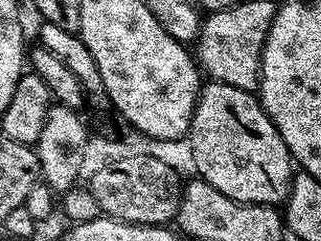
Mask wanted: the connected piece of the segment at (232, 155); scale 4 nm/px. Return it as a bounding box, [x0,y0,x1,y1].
[189,80,293,207]

